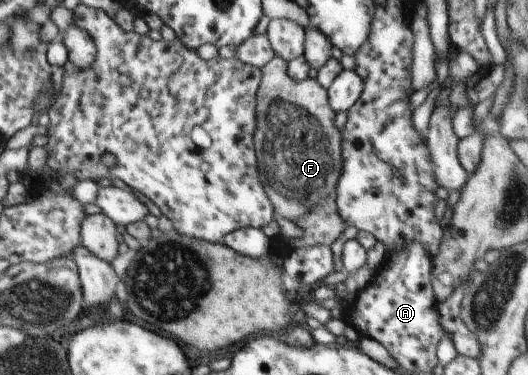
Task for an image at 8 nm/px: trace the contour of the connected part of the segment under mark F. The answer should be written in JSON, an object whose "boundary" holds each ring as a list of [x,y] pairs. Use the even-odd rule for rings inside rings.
{"boundary":[[[273,57],[260,68],[261,85],[255,93],[255,134],[253,149],[257,157],[259,181],[271,201],[274,215],[293,223],[303,219],[305,213],[315,209],[319,201],[336,197],[337,181],[342,171],[342,132],[335,126],[336,112],[330,107],[327,90],[316,79],[306,78],[293,81],[287,73],[287,62]]]}

